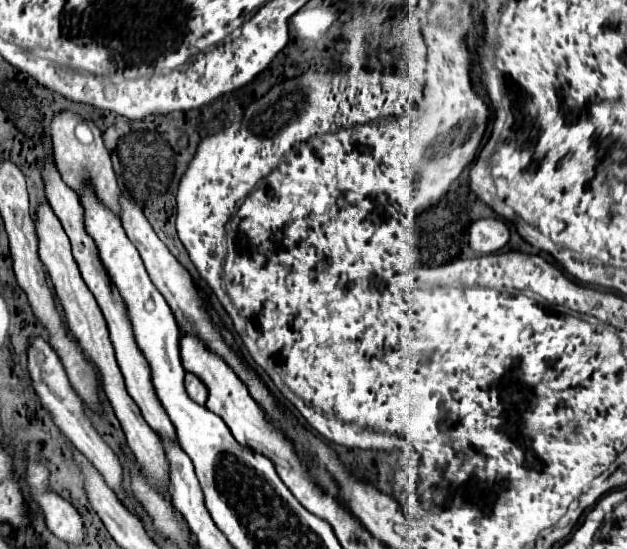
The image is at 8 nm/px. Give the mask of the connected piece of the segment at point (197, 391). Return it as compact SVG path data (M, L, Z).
M186 373L186 381L184 381L184 385L186 385L186 393L188 393L188 397L190 397L192 401L196 401L198 405L204 405L204 403L206 403L208 389L206 389L206 385L204 385L196 375Z

